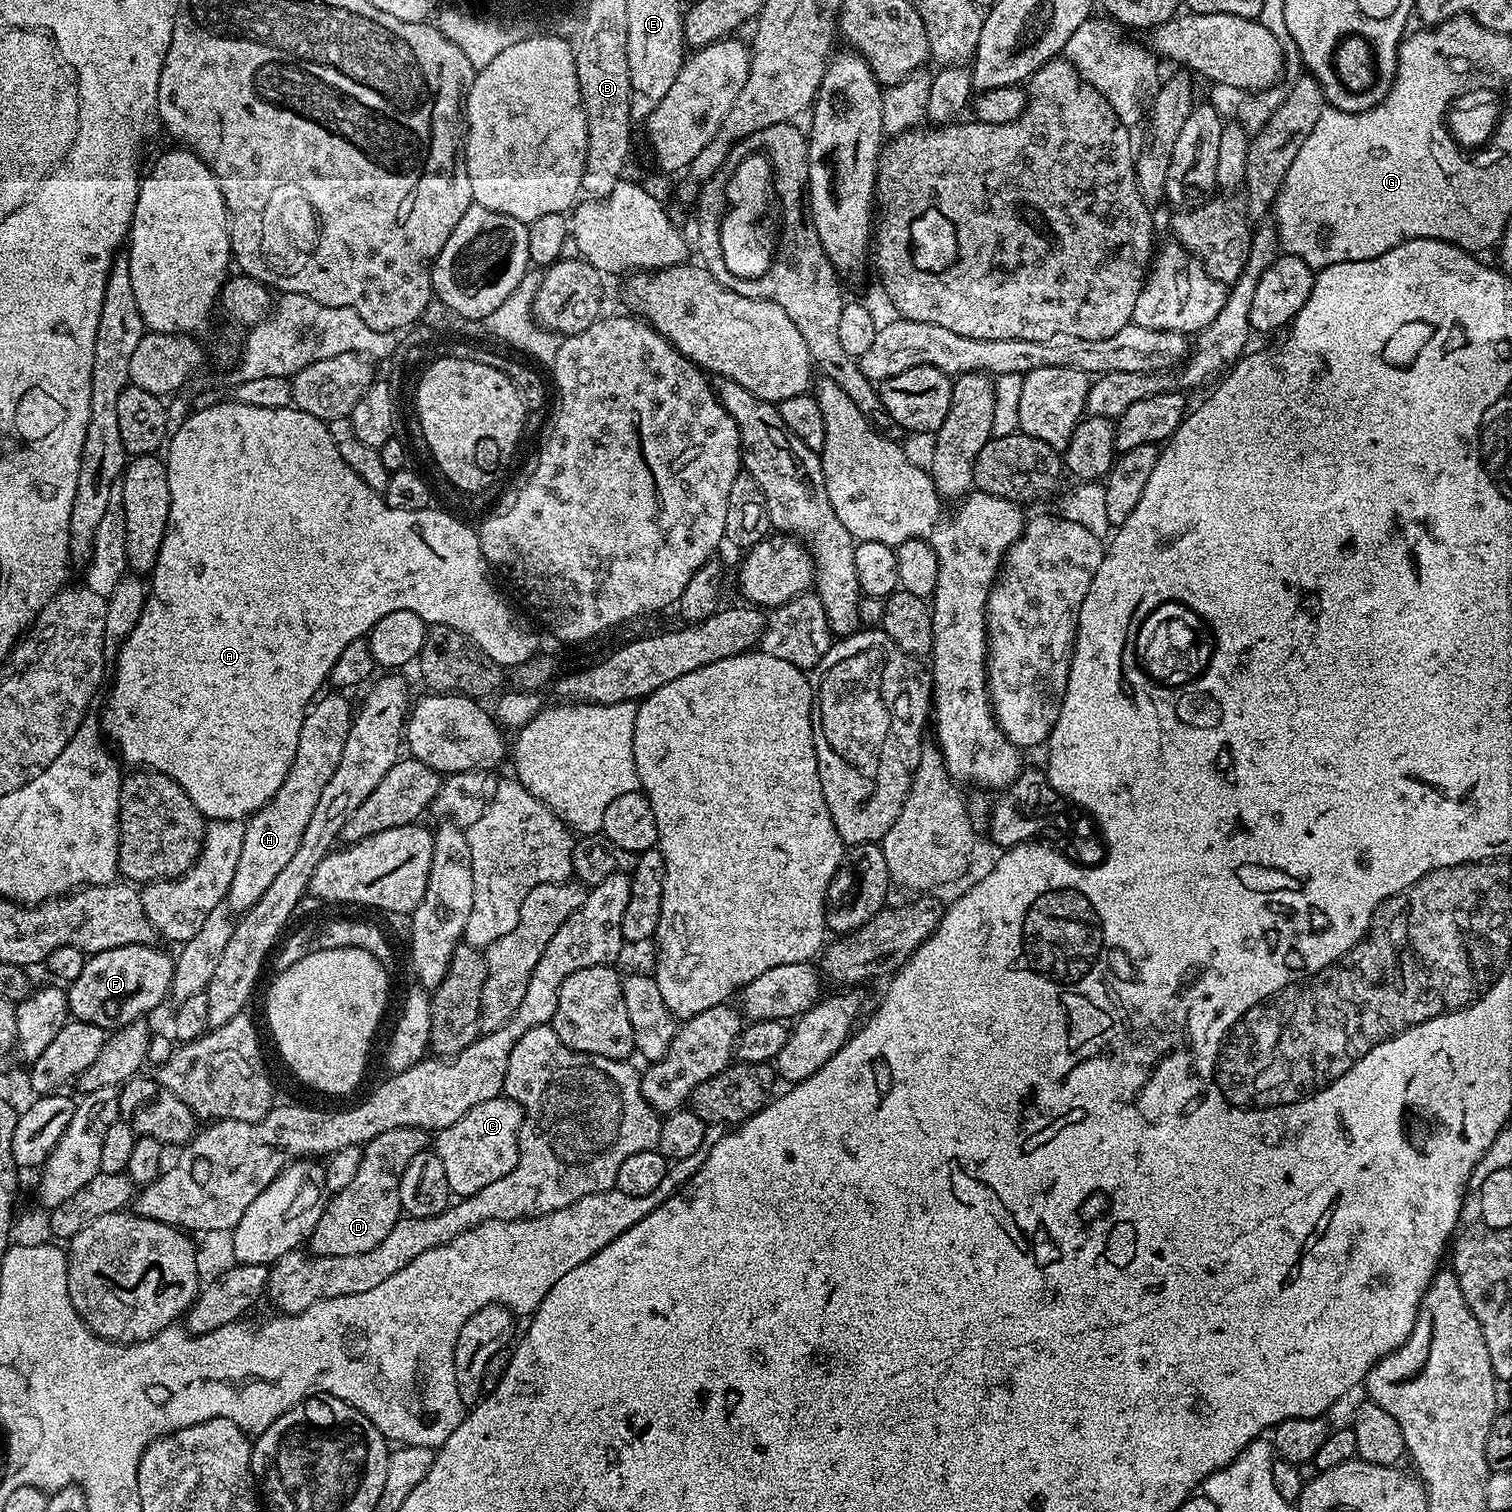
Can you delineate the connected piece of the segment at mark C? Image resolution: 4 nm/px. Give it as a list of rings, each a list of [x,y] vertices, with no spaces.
[[[501,1094],[490,1098],[490,1102],[478,1102],[474,1110],[466,1110],[458,1122],[451,1124],[449,1128],[439,1129],[434,1136],[434,1151],[438,1158],[442,1158],[442,1166],[446,1170],[446,1182],[449,1193],[453,1197],[463,1198],[478,1194],[490,1182],[498,1182],[498,1178],[506,1178],[514,1166],[518,1166],[518,1154],[520,1153],[520,1127],[524,1125],[524,1109],[517,1100],[510,1100]]]

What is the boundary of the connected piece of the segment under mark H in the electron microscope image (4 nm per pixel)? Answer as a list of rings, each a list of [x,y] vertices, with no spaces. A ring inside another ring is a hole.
[[[339,691],[329,693],[329,696],[321,695],[304,713],[298,750],[286,774],[286,782],[282,782],[278,794],[274,794],[270,803],[247,817],[238,870],[234,870],[234,882],[230,882],[226,897],[227,907],[233,913],[243,914],[254,907],[286,862],[294,858],[298,842],[302,842],[302,834],[306,834],[306,826],[314,815],[314,806],[318,806],[318,798],[322,790],[326,790],[326,782],[330,782],[334,770],[338,770],[338,762],[342,762],[342,750],[350,734],[354,704],[352,708],[351,702],[344,697],[347,695]]]

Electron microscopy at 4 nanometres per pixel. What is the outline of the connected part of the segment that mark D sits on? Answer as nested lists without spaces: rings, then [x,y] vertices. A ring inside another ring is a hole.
[[[395,1128],[386,1134],[378,1134],[378,1138],[363,1145],[362,1162],[358,1166],[358,1174],[354,1174],[354,1182],[346,1186],[346,1190],[331,1193],[324,1205],[322,1218],[318,1218],[318,1226],[314,1226],[311,1236],[306,1241],[306,1248],[314,1256],[349,1256],[350,1254],[366,1254],[366,1250],[374,1250],[394,1230],[394,1226],[402,1219],[400,1207],[400,1183],[402,1174],[406,1174],[406,1166],[419,1152],[429,1147],[430,1136],[419,1128]]]

